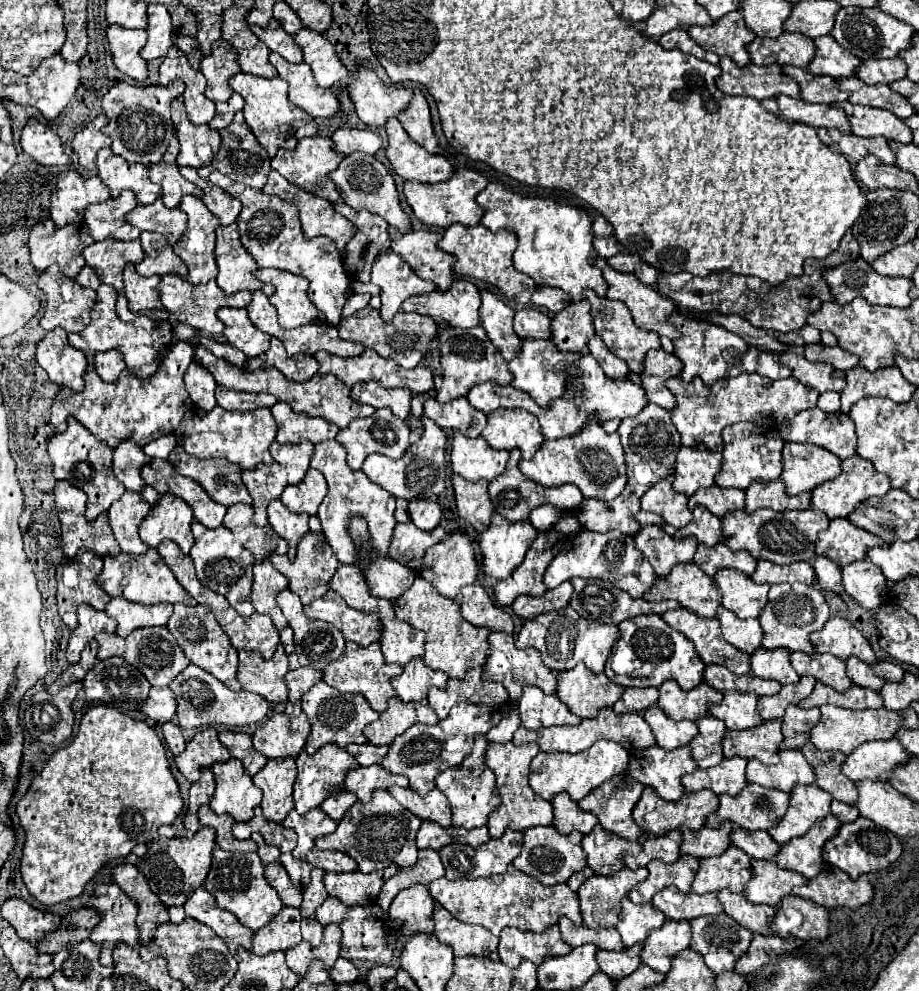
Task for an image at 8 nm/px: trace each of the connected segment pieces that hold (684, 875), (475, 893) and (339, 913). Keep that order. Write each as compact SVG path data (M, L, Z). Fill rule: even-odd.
M683 855L673 865L655 859L653 863L647 865L647 869L649 869L649 877L643 883L635 885L633 891L629 893L629 899L633 903L651 903L655 893L671 885L683 893L691 893L691 883L699 869L699 859L693 859L691 855Z
M509 865L507 873L493 875L487 879L449 881L441 877L429 883L429 891L433 899L441 907L445 907L453 917L457 917L463 923L483 925L495 937L499 937L501 929L505 927L517 927L521 931L525 929L531 933L543 933L547 927L555 925L561 917L571 919L577 927L583 925L583 919L579 913L579 899L575 891L571 891L565 883L555 887L545 887L531 875L517 871L513 865Z
M327 897L323 905L317 909L317 921L321 925L335 923L343 929L341 939L341 957L345 959L361 959L371 961L377 965L389 965L393 959L393 951L397 947L397 933L393 929L393 923L389 923L387 913L377 905L365 905L365 907L345 907L339 899Z

